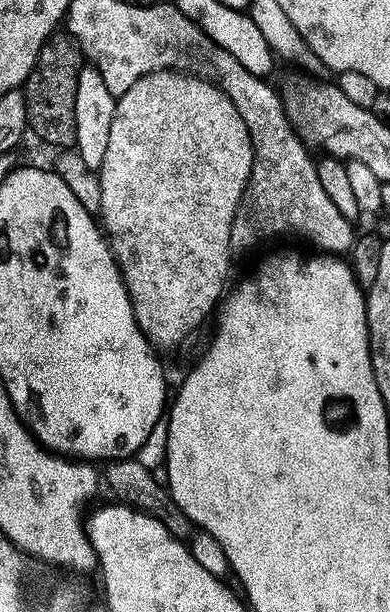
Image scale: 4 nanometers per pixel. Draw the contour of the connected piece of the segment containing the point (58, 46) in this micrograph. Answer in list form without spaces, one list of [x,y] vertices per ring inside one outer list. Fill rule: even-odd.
[[[55,31],[41,47],[22,93],[26,104],[26,117],[29,131],[58,150],[74,148],[76,140],[75,96],[79,71],[84,67],[81,48],[73,37],[65,31]]]

